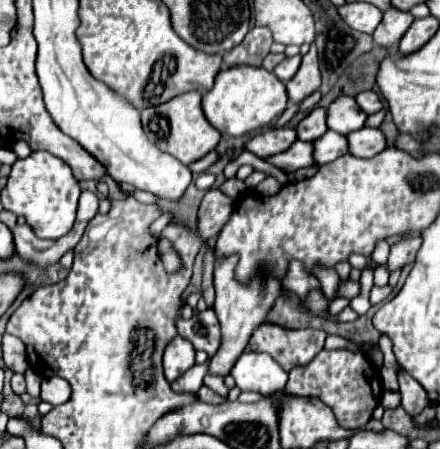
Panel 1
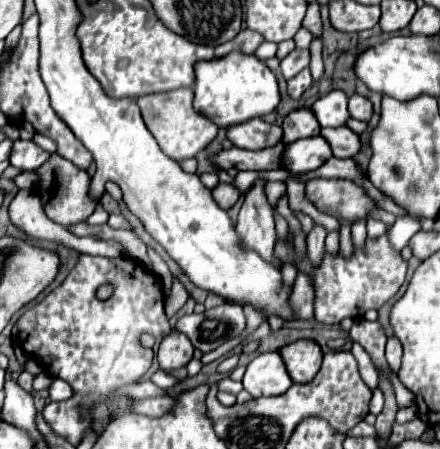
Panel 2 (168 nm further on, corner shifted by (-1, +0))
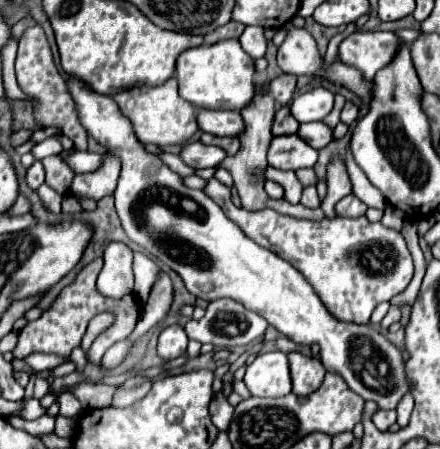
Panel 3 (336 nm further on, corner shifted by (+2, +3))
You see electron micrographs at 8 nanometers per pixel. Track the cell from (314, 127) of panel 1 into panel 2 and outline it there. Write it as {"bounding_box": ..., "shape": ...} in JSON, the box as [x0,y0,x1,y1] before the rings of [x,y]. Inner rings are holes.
{"bounding_box":[284,109,320,143],"shape":[[[296,109],[292,111],[284,123],[284,143],[294,143],[302,137],[312,137],[312,135],[320,135],[320,123],[314,119],[314,113],[310,109]]]}

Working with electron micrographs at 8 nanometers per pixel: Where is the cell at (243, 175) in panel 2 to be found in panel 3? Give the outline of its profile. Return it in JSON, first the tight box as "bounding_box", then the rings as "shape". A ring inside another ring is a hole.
{"bounding_box":[203,178,413,324],"shape":[[[215,178],[207,180],[203,192],[217,202],[253,242],[297,266],[331,314],[339,316],[339,320],[359,324],[369,322],[375,306],[389,302],[393,296],[403,292],[413,278],[413,258],[401,232],[385,228],[381,222],[369,222],[367,216],[335,216],[333,219],[314,221],[283,216],[271,208],[251,212],[233,206],[231,190]]]}

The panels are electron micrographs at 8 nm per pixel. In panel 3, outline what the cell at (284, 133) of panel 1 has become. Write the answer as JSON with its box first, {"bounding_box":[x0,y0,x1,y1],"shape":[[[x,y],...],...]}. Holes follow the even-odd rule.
{"bounding_box":[197,108,243,136],"shape":[[[207,108],[197,110],[197,124],[201,132],[215,136],[237,136],[243,130],[243,120],[239,112],[211,112]]]}

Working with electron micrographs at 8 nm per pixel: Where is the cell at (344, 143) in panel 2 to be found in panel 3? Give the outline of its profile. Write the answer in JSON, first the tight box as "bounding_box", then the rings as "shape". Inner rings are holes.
{"bounding_box":[297,122,333,148],"shape":[[[309,122],[309,124],[299,124],[297,136],[301,136],[303,140],[307,140],[307,144],[311,144],[313,148],[323,148],[333,140],[331,128],[325,126],[323,122]]]}

